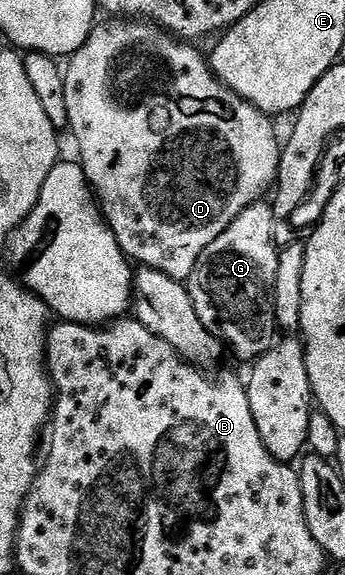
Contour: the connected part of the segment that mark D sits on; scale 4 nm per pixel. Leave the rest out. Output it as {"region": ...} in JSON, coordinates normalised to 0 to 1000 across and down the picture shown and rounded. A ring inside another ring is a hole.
{"region":[[[316,37],[272,45],[255,71],[220,89],[197,104],[188,125],[188,153],[194,155],[194,203],[200,205],[197,226],[212,228],[212,242],[223,247],[223,263],[235,292],[281,343],[293,362],[293,372],[304,386],[333,405],[357,440],[388,459],[409,464],[435,464],[461,475],[484,475],[484,482],[545,487],[548,478],[565,468],[565,454],[716,363],[730,353],[748,351],[768,330],[800,320],[803,296],[809,294],[809,273],[817,250],[803,249],[803,228],[791,223],[794,209],[768,200],[751,190],[739,190],[716,174],[699,172],[652,146],[641,144],[617,122],[606,118],[606,104],[588,94],[568,89],[562,77],[528,71],[475,54],[432,37]]]}

